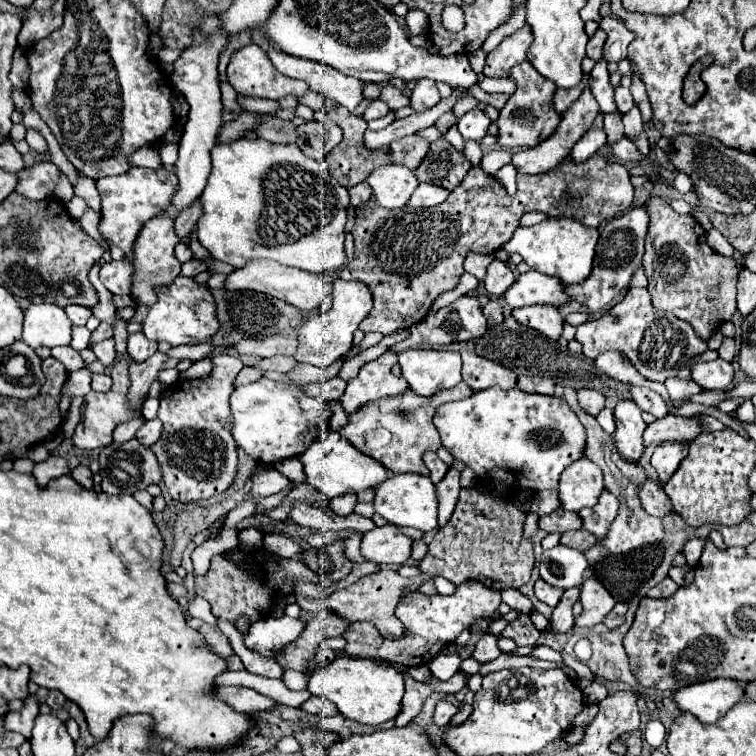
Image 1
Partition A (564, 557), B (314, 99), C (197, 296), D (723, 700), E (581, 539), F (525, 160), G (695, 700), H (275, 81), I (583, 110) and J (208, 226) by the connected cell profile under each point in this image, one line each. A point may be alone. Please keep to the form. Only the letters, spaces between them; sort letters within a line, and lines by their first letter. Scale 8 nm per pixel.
A
B
C
D G
E
F I
H
J

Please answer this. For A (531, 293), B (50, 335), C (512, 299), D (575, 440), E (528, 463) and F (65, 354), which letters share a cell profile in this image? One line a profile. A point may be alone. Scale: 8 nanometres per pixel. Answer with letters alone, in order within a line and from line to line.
A C
B
D E
F

